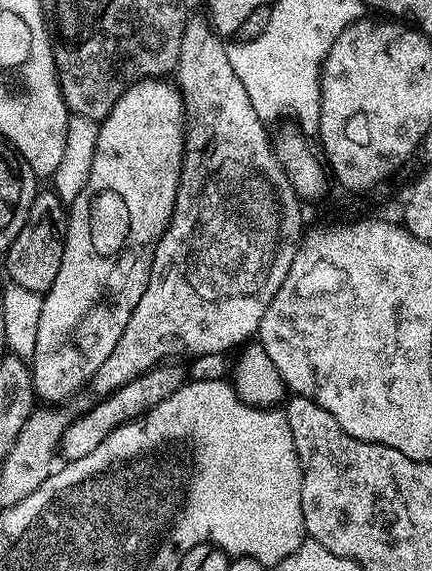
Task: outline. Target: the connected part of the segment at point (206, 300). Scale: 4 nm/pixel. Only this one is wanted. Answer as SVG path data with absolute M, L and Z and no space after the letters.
M191 17L186 23L184 34L180 40L180 56L176 67L176 84L180 89L182 102L186 111L188 127L186 129L186 153L182 158L182 172L178 181L178 192L174 201L174 214L162 234L157 246L154 247L154 259L148 276L148 284L144 288L144 296L140 296L140 304L132 312L120 340L116 340L116 348L112 348L112 356L100 364L100 368L94 373L92 387L98 396L105 396L128 384L128 380L136 380L144 372L148 372L153 366L163 365L167 360L174 360L177 354L195 356L204 353L220 353L225 355L232 346L241 347L258 333L260 320L264 320L264 312L268 312L268 304L272 304L272 296L284 284L284 276L288 276L288 268L292 268L292 260L298 251L298 245L302 243L304 225L302 226L303 203L298 193L292 188L284 168L278 163L278 155L275 154L271 135L266 135L267 123L252 108L252 100L248 100L248 92L244 92L244 84L236 76L232 68L232 60L228 60L226 51L227 43L219 35L214 33L213 26L205 17Z

